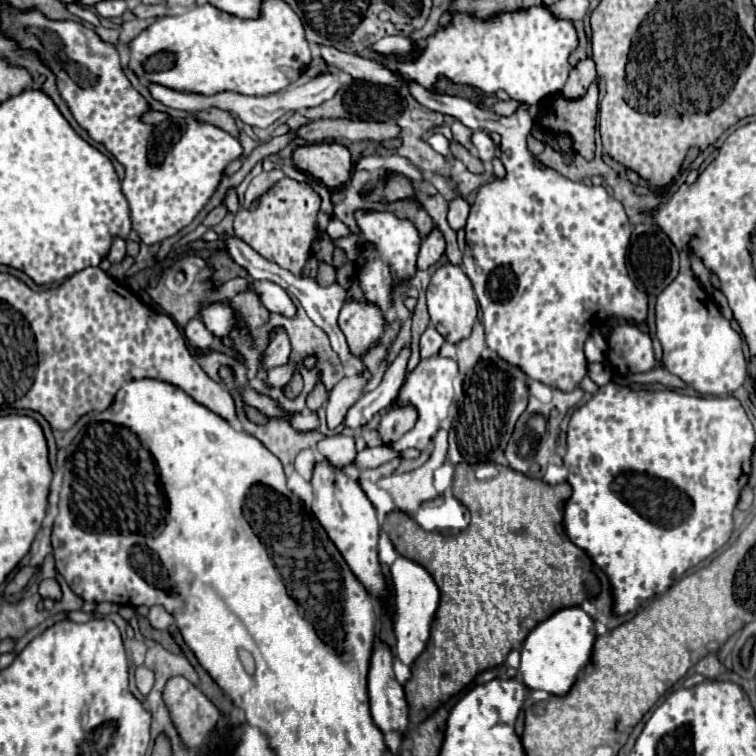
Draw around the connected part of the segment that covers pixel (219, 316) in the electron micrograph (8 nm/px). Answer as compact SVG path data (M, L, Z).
M211 304L211 306L205 306L201 310L203 314L203 322L207 326L207 330L217 336L217 338L223 338L231 332L231 328L237 326L237 320L235 316L231 314L231 310L225 306L225 304Z

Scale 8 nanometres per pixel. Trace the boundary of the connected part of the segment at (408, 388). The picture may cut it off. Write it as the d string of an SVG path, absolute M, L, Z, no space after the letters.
M431 356L431 358L421 358L417 368L409 372L407 382L401 386L397 398L383 408L381 412L389 412L395 406L413 406L417 412L417 420L415 426L399 440L399 450L407 450L407 448L417 448L417 450L425 450L429 440L439 432L439 424L441 420L447 418L449 414L449 406L453 400L453 380L457 376L457 362L453 358L443 358L443 356Z

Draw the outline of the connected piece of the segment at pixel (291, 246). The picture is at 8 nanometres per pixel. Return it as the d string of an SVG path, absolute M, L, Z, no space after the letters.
M285 177L259 198L259 210L241 210L235 214L235 236L247 242L263 258L299 276L311 252L311 244L317 238L315 218L320 208L321 198L309 184Z

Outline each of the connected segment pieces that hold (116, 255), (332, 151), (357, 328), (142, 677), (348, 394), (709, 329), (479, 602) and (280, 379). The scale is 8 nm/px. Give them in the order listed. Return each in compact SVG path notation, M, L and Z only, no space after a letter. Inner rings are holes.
M117 238L117 240L113 242L113 246L111 246L109 254L107 254L107 260L109 260L111 264L119 264L119 262L123 262L123 258L125 257L126 240L121 240L121 238Z
M321 142L299 146L293 152L297 170L311 174L323 182L328 189L335 189L348 183L353 163L348 149L337 142ZM343 150L343 154L339 154ZM333 178L333 180L331 180Z
M351 300L343 304L339 314L339 326L347 336L347 344L355 356L361 356L371 344L379 342L385 332L385 322L377 306L363 300Z
M137 666L137 670L135 670L135 682L137 682L137 690L141 694L147 694L151 690L155 678L153 678L151 670L147 670L147 666Z
M363 372L363 378L355 378L353 376L345 376L339 384L333 386L333 390L327 396L325 402L325 412L327 412L327 426L333 430L337 428L343 420L347 410L359 400L361 396L361 388L369 382L369 372Z
M681 252L681 270L677 278L657 296L655 324L657 338L663 346L663 366L695 392L727 396L743 386L747 376L743 340L721 316L713 296L695 280L685 252Z
M467 462L455 466L451 490L471 514L469 526L455 536L425 532L401 510L389 512L383 522L383 532L395 550L403 558L421 564L433 576L441 592L429 642L421 656L413 662L411 678L405 682L405 696L411 708L409 720L413 724L421 724L429 718L441 702L461 692L479 672L503 664L507 654L511 650L519 650L527 634L539 622L561 608L579 606L589 592L599 592L599 580L591 570L589 556L567 538L563 528L563 510L565 500L571 496L571 486L567 482L563 482L563 486L549 486L503 466L497 470L499 474L495 478L477 480L475 470L467 466Z
M293 362L283 364L283 366L277 366L277 368L271 368L271 370L267 372L265 384L267 384L269 388L283 388L283 386L291 380L291 376L293 376L295 370L297 370L297 366L295 366Z

